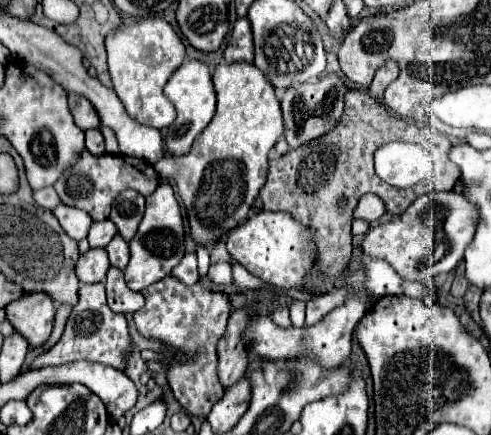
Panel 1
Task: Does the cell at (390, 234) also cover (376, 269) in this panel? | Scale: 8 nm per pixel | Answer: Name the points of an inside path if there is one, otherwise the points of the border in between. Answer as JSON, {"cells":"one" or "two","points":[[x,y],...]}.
{"cells":"two","points":[[364,255],[379,256],[380,259],[388,262],[395,269],[395,272],[407,282],[423,283],[424,281],[429,281]]}

